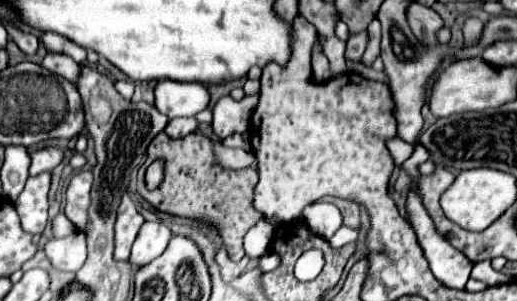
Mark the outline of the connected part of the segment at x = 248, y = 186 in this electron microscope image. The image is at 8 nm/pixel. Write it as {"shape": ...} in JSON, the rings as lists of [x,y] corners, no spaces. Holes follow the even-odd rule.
{"shape":[[[163,131],[149,143],[147,147],[147,161],[139,169],[137,177],[137,193],[149,201],[155,209],[169,213],[169,215],[179,215],[187,219],[197,219],[203,221],[219,231],[221,237],[225,237],[225,247],[229,253],[229,259],[243,259],[243,237],[245,233],[263,217],[259,211],[251,207],[251,195],[257,183],[257,171],[253,167],[245,167],[239,171],[231,169],[221,169],[215,165],[215,157],[211,151],[209,137],[201,135],[199,131],[189,133],[187,137],[181,139],[171,139]],[[163,157],[165,163],[165,181],[159,189],[149,191],[145,187],[143,175],[145,169],[151,161]]]}

